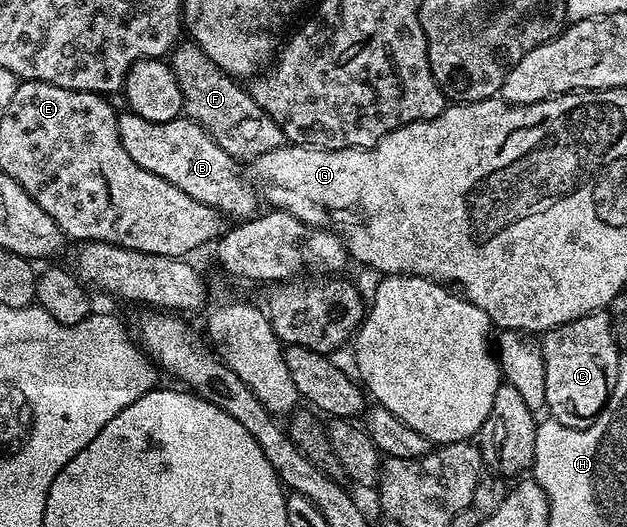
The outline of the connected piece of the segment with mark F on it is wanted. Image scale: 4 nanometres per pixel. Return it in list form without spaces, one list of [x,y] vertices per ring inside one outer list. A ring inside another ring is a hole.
[[[183,39],[169,54],[169,64],[183,96],[183,113],[203,128],[230,157],[251,162],[285,143],[283,128],[255,102],[236,78],[217,67],[196,41]]]

